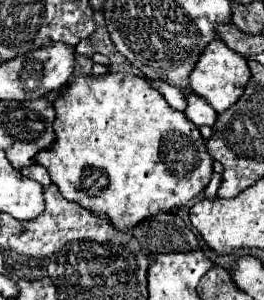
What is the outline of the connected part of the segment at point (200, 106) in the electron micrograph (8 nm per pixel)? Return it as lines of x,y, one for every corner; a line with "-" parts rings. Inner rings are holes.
186,95
186,99
188,99
188,109
184,111
186,117
198,127
202,127
202,125
214,127
216,119
218,119
218,113
198,95

